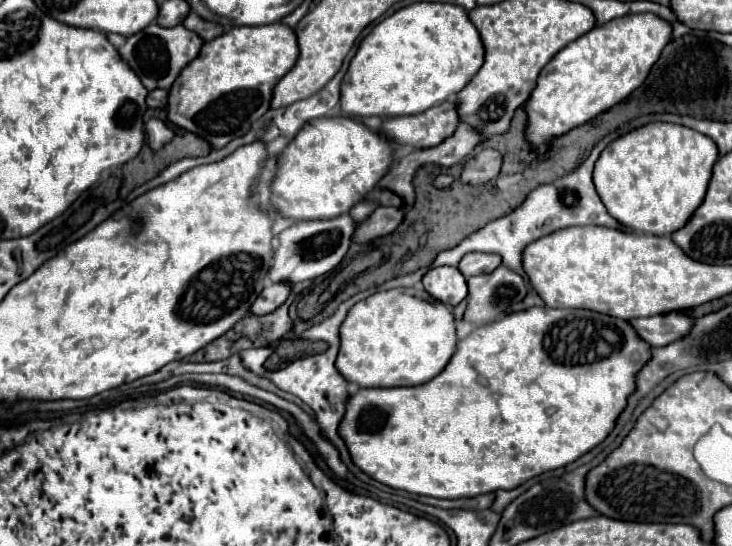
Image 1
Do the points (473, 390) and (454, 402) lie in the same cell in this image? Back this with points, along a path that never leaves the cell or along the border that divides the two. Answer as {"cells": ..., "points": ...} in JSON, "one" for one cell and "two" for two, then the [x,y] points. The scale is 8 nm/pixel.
{"cells":"one","points":[[460,390]]}

